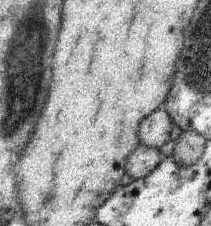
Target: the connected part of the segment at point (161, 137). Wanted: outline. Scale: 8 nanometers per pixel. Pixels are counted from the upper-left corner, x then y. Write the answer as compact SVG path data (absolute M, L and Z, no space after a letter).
M163 108L150 112L139 121L137 136L139 144L158 149L169 140L171 120Z

